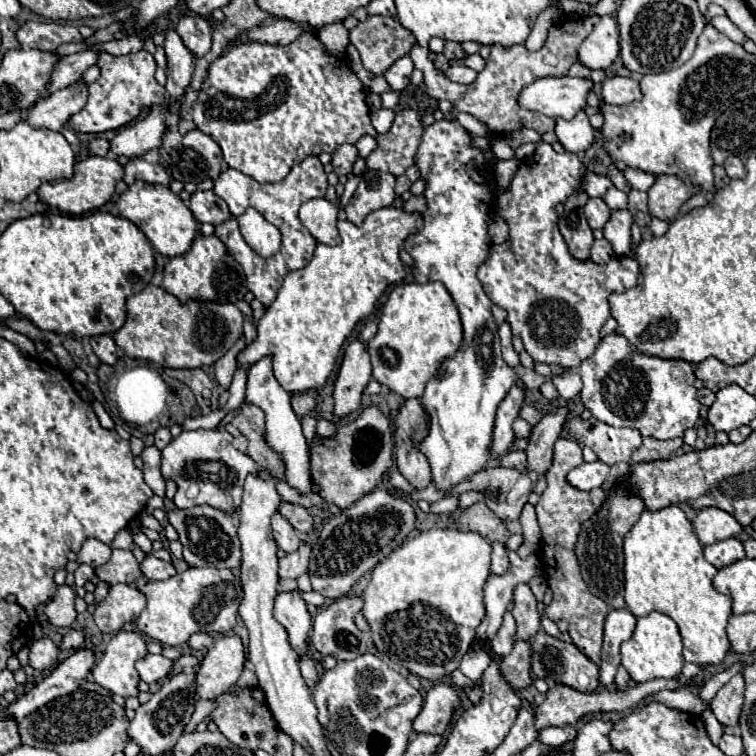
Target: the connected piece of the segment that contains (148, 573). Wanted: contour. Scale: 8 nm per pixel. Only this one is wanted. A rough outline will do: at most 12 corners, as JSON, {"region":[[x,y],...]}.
{"region":[[146,556],[140,568],[148,580],[168,580],[176,574],[170,562]]}

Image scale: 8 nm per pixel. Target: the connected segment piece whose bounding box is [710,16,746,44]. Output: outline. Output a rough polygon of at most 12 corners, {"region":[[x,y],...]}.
{"region":[[716,16],[710,20],[730,40],[742,44],[744,32],[728,20],[728,16]]}

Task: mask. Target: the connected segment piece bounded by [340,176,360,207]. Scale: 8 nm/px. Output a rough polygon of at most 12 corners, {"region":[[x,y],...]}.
{"region":[[360,177],[348,178],[344,192],[340,197],[341,206],[345,207],[356,188]]}

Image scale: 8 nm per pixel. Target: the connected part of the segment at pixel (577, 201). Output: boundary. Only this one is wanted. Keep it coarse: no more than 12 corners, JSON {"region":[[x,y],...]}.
{"region":[[586,192],[564,202],[558,228],[572,256],[588,260],[592,228],[584,214]]}

